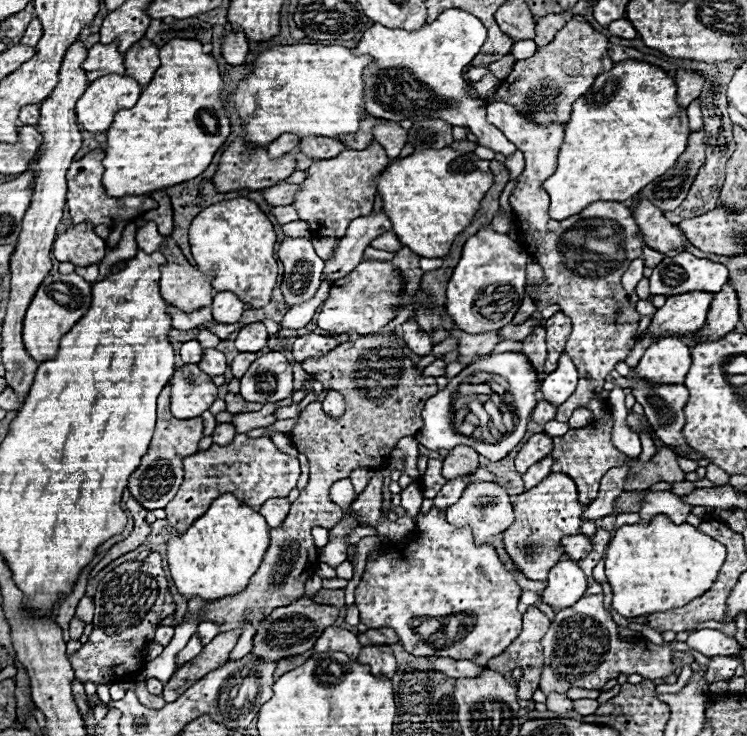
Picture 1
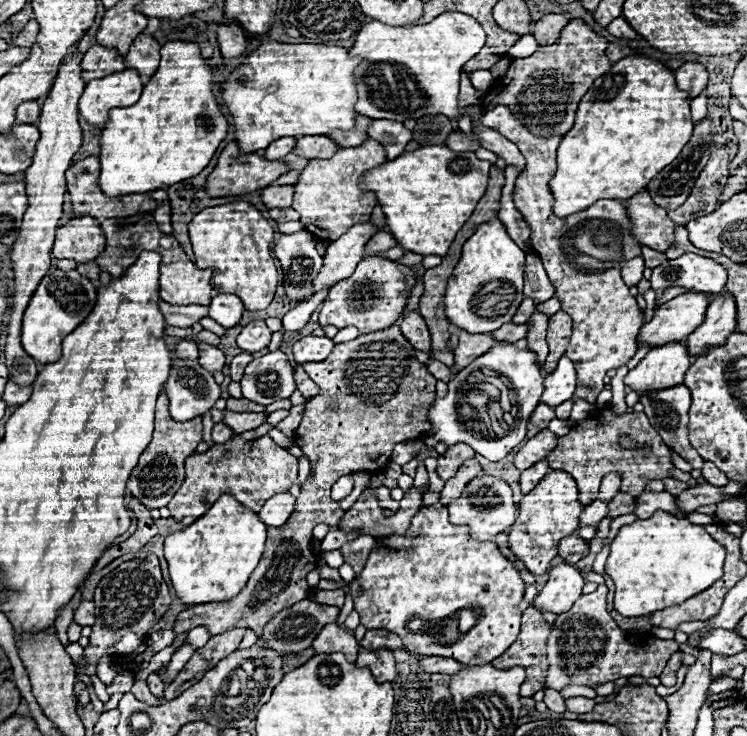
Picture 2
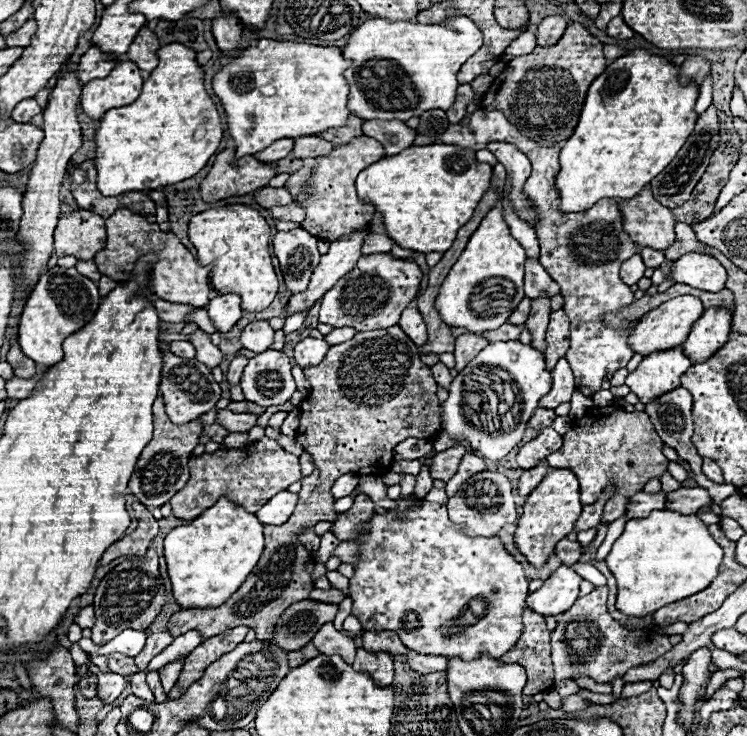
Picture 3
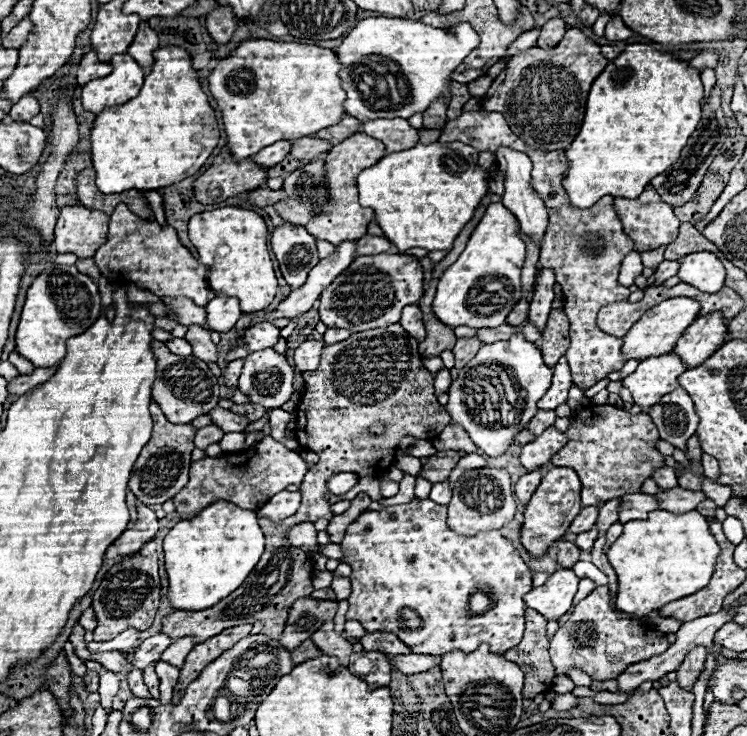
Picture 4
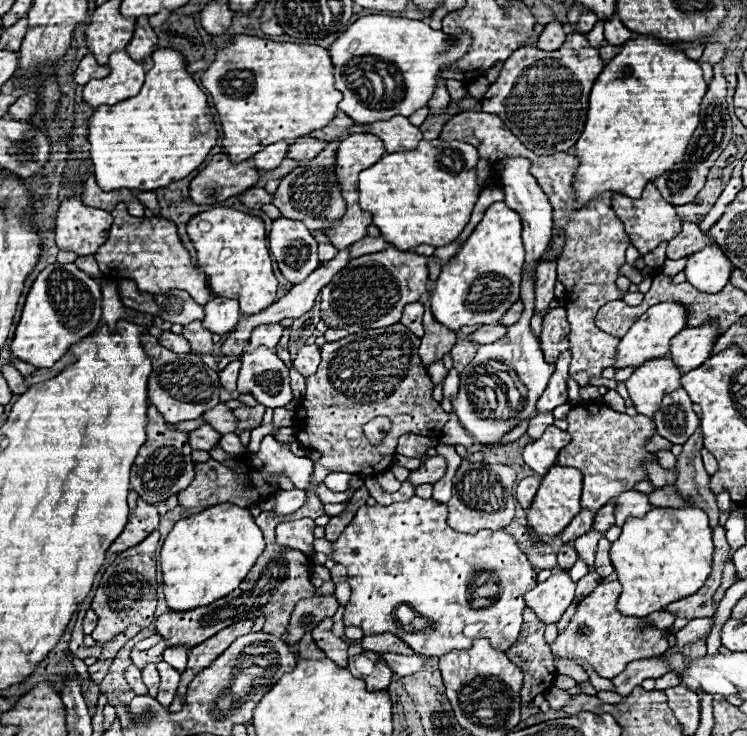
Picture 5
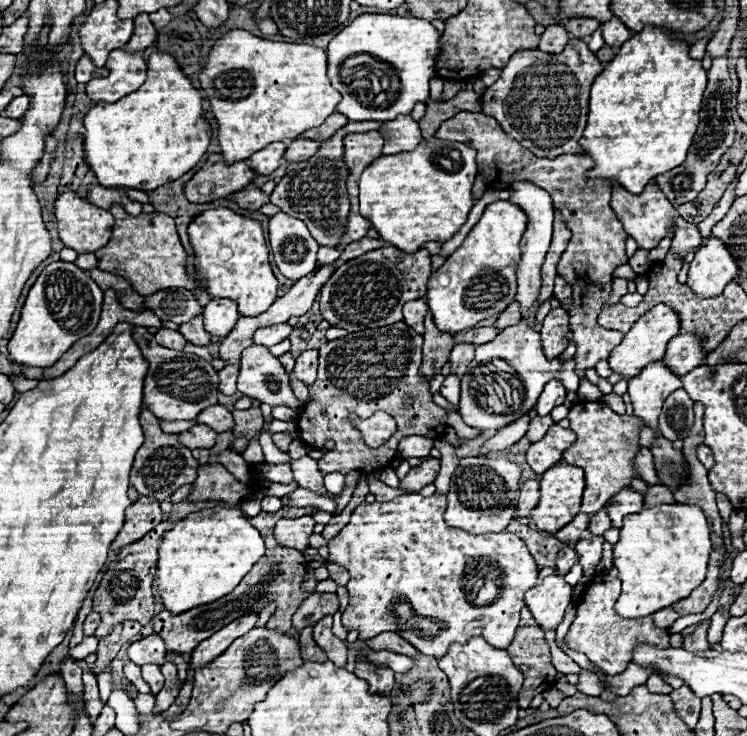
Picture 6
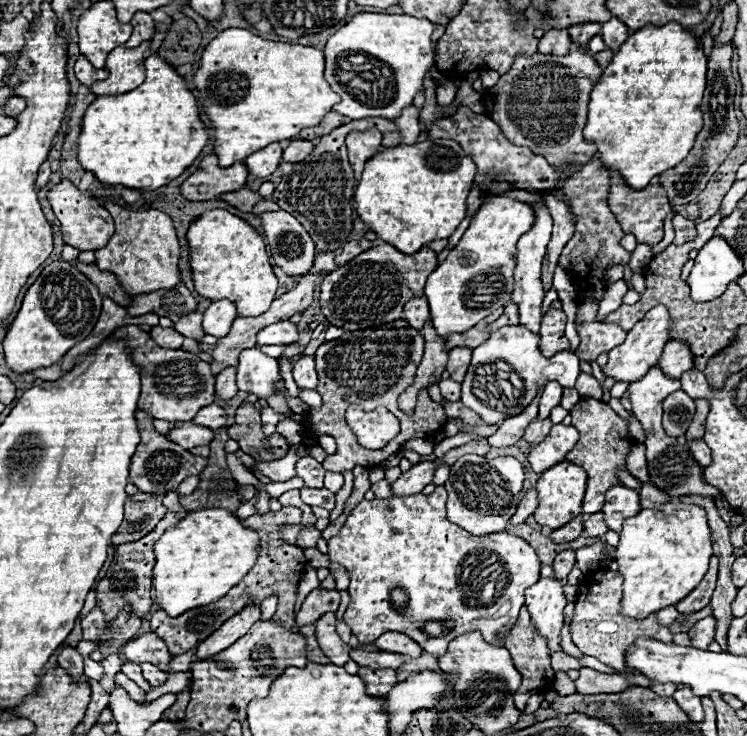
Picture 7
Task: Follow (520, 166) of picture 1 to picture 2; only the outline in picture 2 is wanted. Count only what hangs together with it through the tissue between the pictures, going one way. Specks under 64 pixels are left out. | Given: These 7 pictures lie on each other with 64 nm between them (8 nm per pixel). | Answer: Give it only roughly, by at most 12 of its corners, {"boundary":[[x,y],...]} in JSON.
{"boundary":[[506,166],[502,208],[498,218],[510,238],[524,250],[530,246],[530,228],[512,204],[518,166]]}

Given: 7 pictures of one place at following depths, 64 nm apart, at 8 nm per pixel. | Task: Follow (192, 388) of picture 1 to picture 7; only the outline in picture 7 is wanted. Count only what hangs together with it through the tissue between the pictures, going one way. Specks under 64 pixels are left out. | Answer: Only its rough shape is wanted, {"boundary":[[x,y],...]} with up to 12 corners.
{"boundary":[[124,326],[142,366],[138,408],[188,422],[216,400],[210,364]]}

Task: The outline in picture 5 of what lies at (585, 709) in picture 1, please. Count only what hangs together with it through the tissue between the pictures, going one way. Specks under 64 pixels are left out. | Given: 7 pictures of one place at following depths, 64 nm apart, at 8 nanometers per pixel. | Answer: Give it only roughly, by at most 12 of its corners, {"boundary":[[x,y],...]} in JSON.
{"boundary":[[556,686],[546,692],[550,708],[562,710],[570,702],[570,694]]}

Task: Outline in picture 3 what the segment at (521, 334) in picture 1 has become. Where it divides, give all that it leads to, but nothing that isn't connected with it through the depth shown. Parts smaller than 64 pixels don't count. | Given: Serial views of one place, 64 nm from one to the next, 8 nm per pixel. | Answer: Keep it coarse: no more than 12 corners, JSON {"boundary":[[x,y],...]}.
{"boundary":[[502,324],[484,334],[494,340],[518,340],[524,326]]}

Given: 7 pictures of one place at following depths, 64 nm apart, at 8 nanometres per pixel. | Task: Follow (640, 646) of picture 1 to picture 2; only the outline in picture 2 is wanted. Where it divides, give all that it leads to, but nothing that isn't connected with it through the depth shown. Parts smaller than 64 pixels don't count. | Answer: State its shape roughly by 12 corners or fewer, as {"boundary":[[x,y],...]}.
{"boundary":[[606,586],[556,616],[544,688],[660,676],[674,640],[636,638]]}

